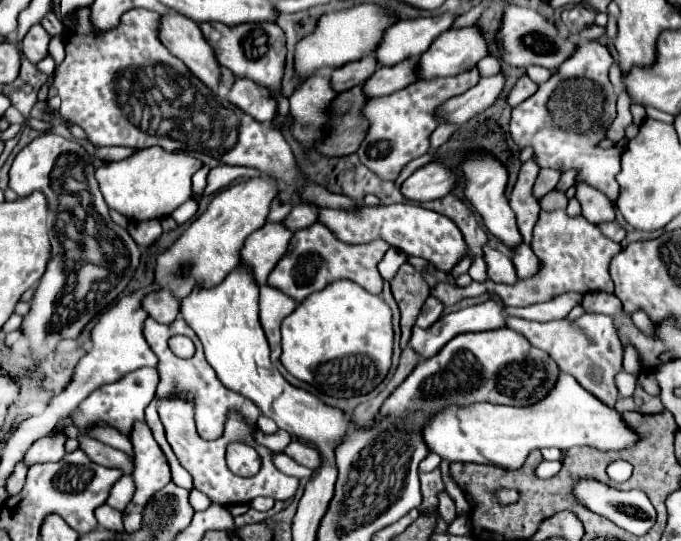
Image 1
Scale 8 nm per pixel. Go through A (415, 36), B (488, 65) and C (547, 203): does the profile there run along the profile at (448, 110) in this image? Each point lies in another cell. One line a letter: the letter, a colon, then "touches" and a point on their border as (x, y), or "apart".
A: apart
B: touches (490, 75)
C: apart

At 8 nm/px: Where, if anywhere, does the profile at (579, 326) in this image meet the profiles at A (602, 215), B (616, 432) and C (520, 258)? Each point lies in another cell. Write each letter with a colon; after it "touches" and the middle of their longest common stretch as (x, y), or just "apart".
A: apart
B: touches (587, 389)
C: apart

